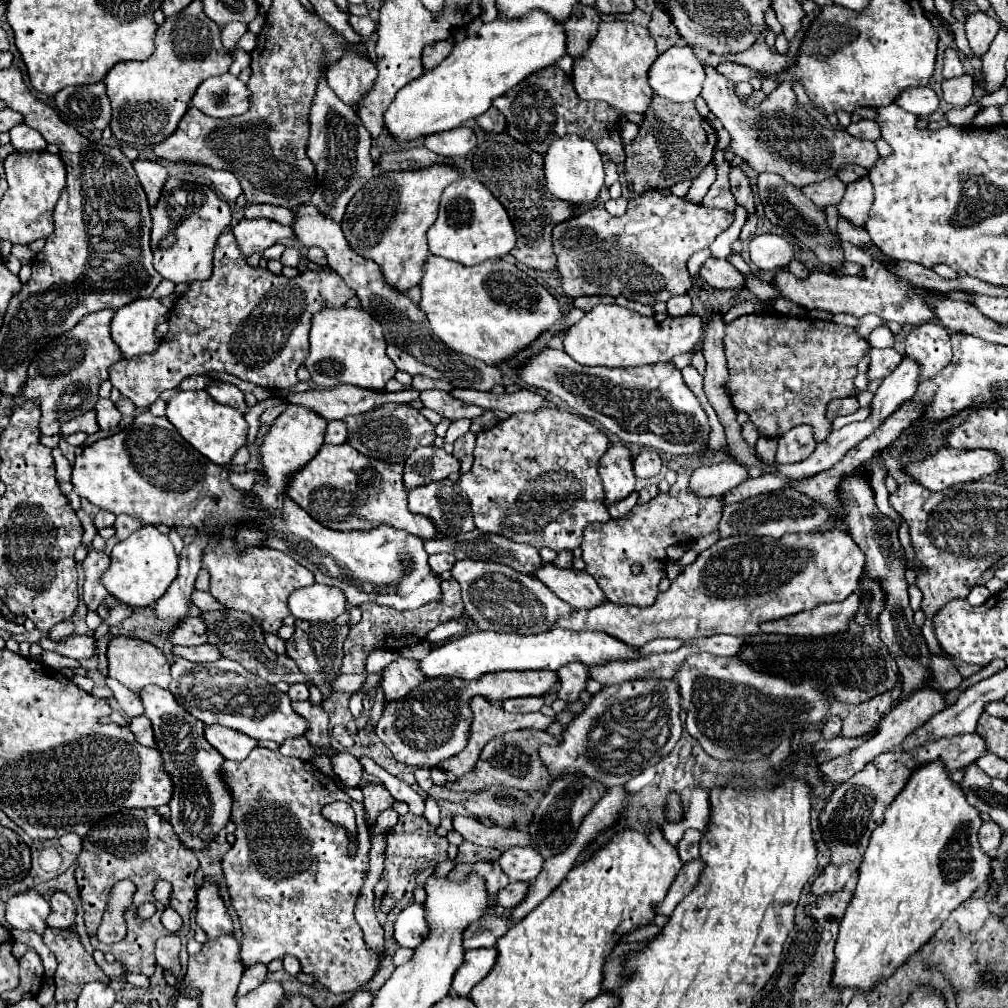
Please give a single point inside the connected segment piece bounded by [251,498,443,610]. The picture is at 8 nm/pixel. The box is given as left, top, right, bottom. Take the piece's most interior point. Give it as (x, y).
(387, 566)

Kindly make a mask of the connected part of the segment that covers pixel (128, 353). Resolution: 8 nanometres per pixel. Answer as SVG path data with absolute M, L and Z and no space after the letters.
M141 298L119 308L111 322L111 336L123 358L135 358L157 350L159 338L155 336L155 326L167 320L167 314L169 308L155 298Z

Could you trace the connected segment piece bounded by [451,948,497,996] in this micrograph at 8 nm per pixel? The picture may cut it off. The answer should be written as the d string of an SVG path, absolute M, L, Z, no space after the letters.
M479 948L479 950L467 950L465 962L461 964L461 970L457 970L453 978L451 992L457 996L469 996L475 984L479 984L489 970L495 964L497 950L495 948Z

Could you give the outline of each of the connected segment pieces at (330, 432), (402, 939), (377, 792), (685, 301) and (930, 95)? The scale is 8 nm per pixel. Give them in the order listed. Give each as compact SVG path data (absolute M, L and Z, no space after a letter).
M329 422L325 428L325 444L343 444L347 442L345 422Z
M423 904L407 906L395 920L395 940L401 948L417 948L425 936L425 908Z
M377 784L365 786L363 788L363 796L365 796L363 804L365 804L365 810L367 810L367 818L369 818L367 822L369 824L375 822L375 816L379 812L383 812L387 806L391 806L391 802L395 802L393 796L387 792L387 788L385 786L377 786Z
M689 294L673 296L673 298L667 302L667 312L669 312L669 316L689 314L689 312L691 312L691 298L689 298Z
M921 86L921 88L905 90L901 94L901 98L897 98L897 104L903 110L907 110L907 112L919 116L919 118L923 118L923 116L931 116L937 110L939 98L935 96L935 92L929 86Z

